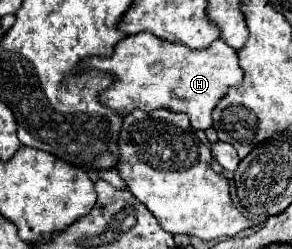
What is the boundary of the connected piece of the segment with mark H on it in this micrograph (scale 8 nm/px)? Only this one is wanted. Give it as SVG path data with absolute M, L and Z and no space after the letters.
M140 32L122 38L108 58L84 58L78 70L100 70L114 78L112 86L100 92L100 102L116 114L128 114L134 108L144 112L166 108L170 112L188 114L194 130L212 126L212 110L216 100L224 96L228 86L240 84L244 72L238 66L236 50L216 40L208 48L192 50L182 42L166 42L152 32Z

